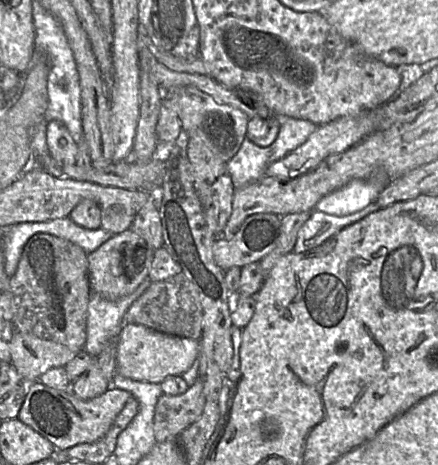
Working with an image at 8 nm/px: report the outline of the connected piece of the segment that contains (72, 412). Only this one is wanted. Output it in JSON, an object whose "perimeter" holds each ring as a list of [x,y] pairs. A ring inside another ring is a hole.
{"perimeter":[[[35,381],[28,384],[28,391],[18,413],[18,419],[48,439],[56,449],[67,449],[77,444],[101,439],[131,398],[133,398],[132,394],[125,390],[109,388],[98,397],[82,400],[70,389],[56,390],[40,381]]]}

